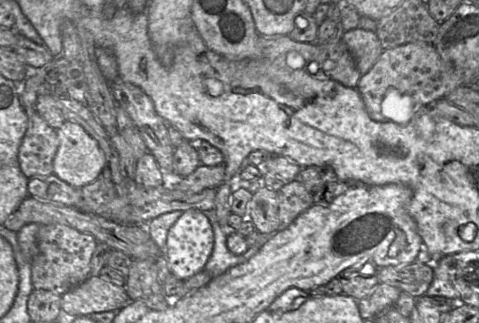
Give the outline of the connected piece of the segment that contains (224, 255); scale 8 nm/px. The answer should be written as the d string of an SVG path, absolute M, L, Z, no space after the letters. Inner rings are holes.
M215 209L203 212L208 217L214 233L213 250L204 268L212 278L225 273L231 267L249 260L273 235L260 233L260 237L255 245L251 246L245 253L235 255L227 247L227 236L230 231L218 222Z

